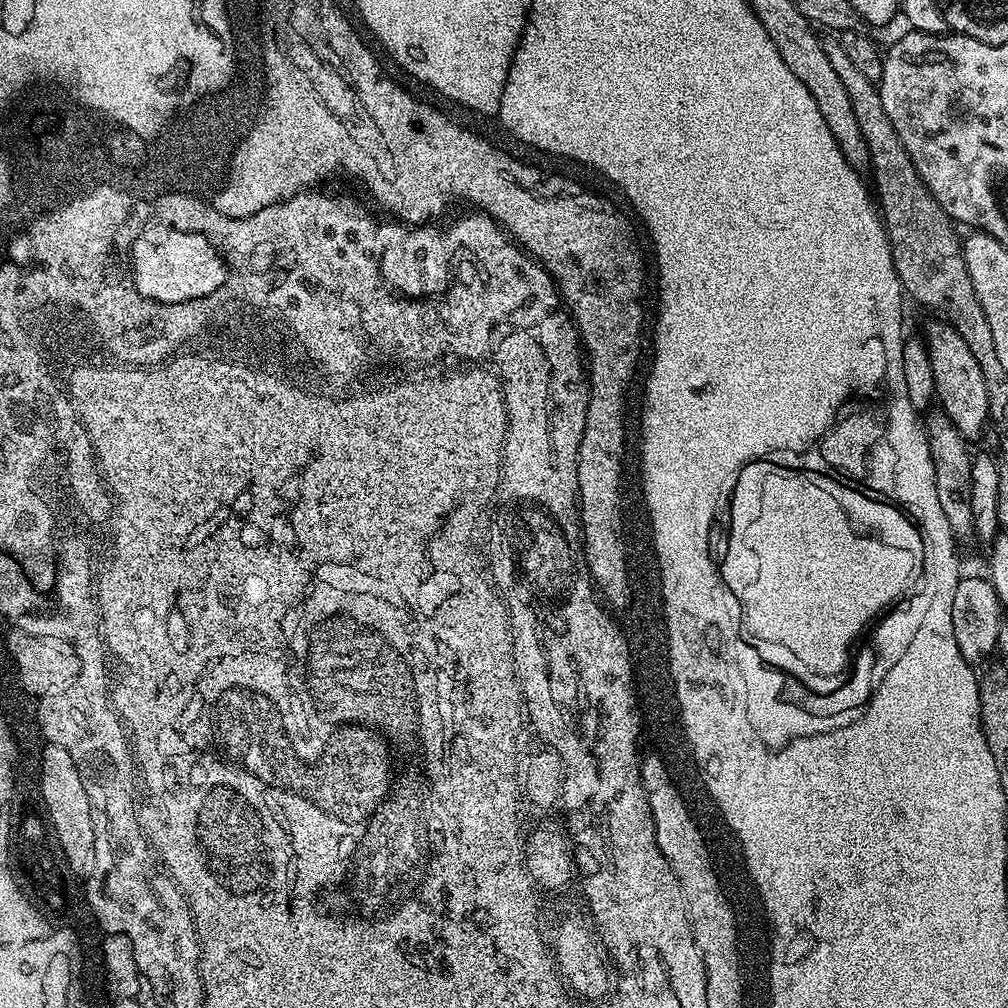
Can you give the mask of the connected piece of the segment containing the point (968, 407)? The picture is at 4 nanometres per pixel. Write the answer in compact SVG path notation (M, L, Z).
M936 322L925 332L922 339L927 345L930 358L930 368L933 371L933 386L935 388L935 399L938 401L939 411L948 416L954 426L965 440L975 441L975 436L984 432L984 423L989 423L988 399L986 398L986 378L982 378L982 370L978 367L978 361L966 346L958 330L951 328L947 322Z

